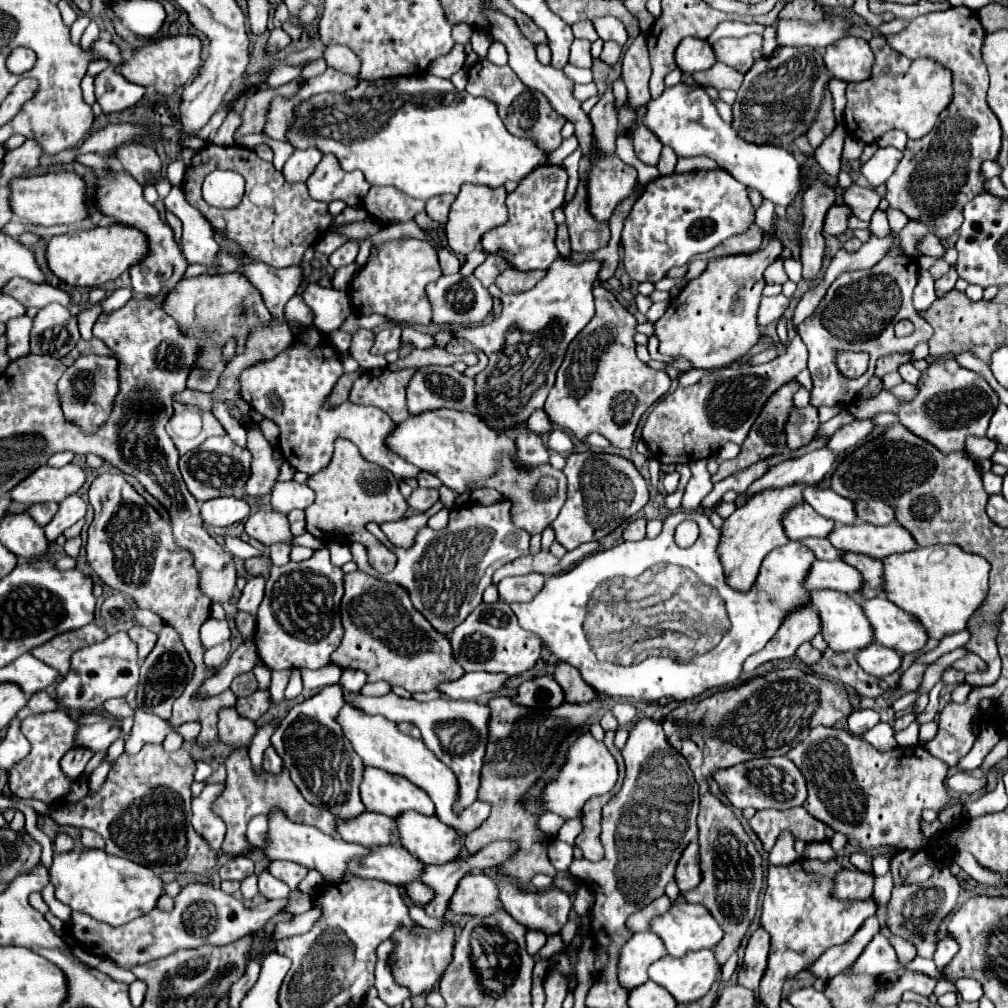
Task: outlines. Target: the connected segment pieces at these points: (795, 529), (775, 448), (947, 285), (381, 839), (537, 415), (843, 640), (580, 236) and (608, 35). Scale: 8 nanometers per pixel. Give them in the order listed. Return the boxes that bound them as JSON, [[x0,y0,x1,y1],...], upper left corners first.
[[782,502,834,540],[714,380,800,482],[936,264,958,298],[336,812,398,848],[526,410,552,436],[810,590,874,652],[566,160,610,252],[592,16,628,46]]

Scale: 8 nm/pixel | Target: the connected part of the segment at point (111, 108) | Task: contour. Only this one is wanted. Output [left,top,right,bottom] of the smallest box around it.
[94,66,144,112]

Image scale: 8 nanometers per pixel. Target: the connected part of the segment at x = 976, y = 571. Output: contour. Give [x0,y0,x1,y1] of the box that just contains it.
[882,544,990,640]

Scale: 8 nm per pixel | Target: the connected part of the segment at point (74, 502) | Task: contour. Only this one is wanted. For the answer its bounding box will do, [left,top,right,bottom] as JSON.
[44,494,86,542]

